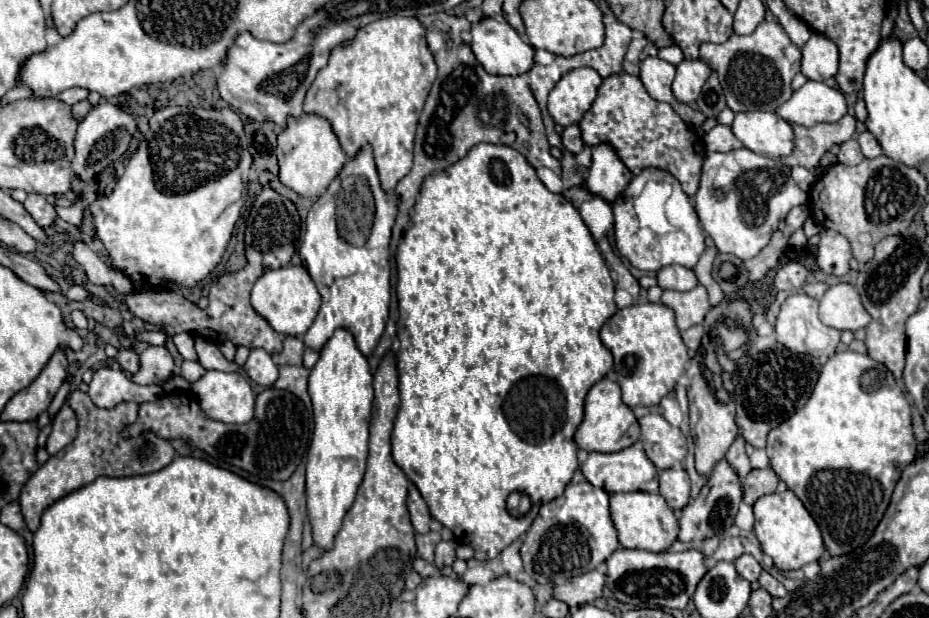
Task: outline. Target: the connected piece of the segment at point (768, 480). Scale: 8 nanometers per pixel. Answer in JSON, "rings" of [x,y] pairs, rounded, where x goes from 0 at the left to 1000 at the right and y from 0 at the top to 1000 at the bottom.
{"rings":[[[831,756],[825,759],[809,759],[801,775],[801,814],[812,817],[820,801],[835,798],[837,772]]]}

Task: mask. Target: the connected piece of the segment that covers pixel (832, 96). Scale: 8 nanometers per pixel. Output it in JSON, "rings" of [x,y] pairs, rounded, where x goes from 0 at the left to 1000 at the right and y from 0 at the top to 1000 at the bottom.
{"rings":[[[868,131],[853,160],[835,176],[835,183],[853,202],[874,206],[878,199],[898,199],[911,186],[911,163],[902,144],[889,134]]]}

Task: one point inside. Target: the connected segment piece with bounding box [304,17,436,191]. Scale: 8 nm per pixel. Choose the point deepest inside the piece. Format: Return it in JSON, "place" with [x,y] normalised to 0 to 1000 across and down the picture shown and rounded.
{"place":[402,144]}

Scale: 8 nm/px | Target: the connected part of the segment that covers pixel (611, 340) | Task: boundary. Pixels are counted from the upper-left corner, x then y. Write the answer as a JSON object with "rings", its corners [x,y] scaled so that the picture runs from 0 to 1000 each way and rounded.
{"rings":[[[713,490],[678,494],[661,510],[657,529],[659,539],[648,536],[648,552],[661,574],[661,600],[670,626],[672,652],[678,659],[708,655],[726,629],[741,584],[741,561],[732,545],[723,500]]]}

